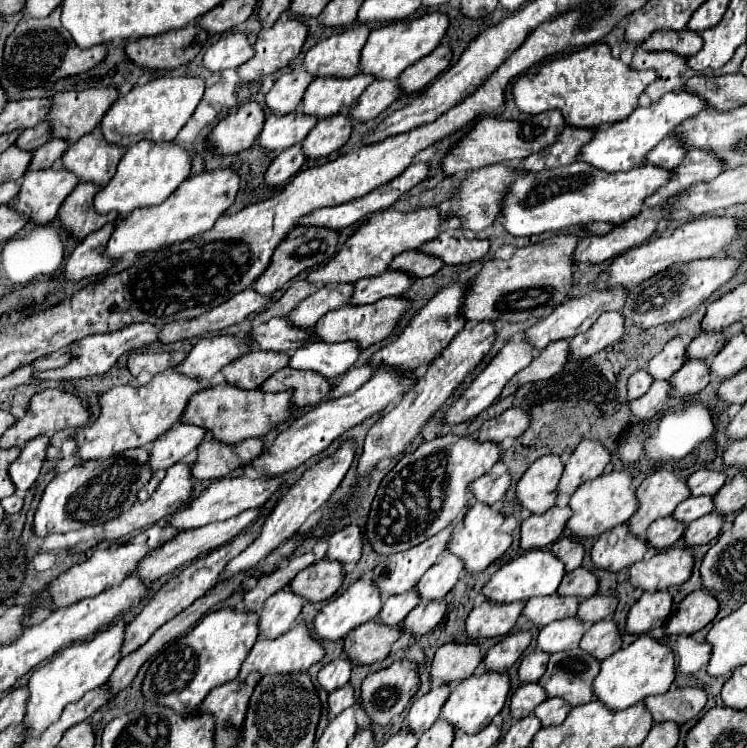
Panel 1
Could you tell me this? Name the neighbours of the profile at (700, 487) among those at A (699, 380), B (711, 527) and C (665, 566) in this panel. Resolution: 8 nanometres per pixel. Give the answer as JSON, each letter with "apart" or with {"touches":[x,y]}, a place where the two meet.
{"A":"apart","B":"apart","C":"apart"}

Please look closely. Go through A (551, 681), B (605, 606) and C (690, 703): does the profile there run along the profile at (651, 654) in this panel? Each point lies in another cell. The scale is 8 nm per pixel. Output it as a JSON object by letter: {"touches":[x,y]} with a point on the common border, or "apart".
{"A":{"touches":[593,680]},"B":"apart","C":{"touches":[657,694]}}

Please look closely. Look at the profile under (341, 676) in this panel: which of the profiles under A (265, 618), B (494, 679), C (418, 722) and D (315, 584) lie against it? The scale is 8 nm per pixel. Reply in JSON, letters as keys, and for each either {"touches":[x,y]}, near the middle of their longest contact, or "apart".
{"A":"apart","B":"apart","C":"apart","D":"apart"}

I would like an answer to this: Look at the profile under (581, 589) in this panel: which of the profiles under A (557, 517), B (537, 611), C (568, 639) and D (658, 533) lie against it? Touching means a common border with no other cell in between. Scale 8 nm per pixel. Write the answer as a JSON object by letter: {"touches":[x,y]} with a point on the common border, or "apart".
{"A":"apart","B":{"touches":[567,596]},"C":"apart","D":"apart"}

